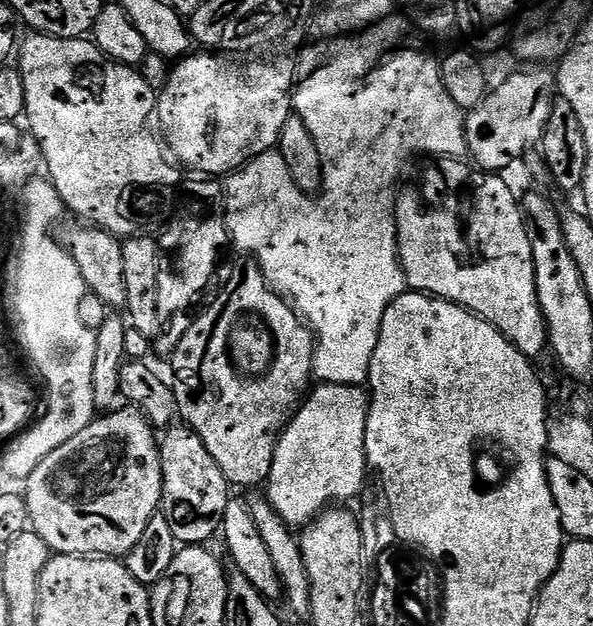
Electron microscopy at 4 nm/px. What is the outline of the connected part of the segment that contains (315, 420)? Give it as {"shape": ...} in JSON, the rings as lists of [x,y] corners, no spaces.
{"shape":[[[331,382],[315,385],[305,401],[299,405],[278,440],[278,447],[272,460],[272,472],[268,479],[268,487],[270,486],[268,500],[287,526],[305,527],[331,503],[346,504],[349,498],[354,498],[361,492],[365,482],[367,485],[366,425],[369,411],[370,400],[362,386],[341,386]]]}

